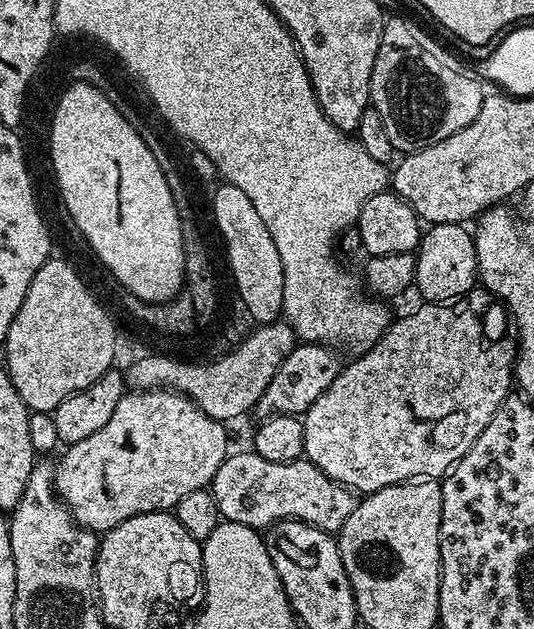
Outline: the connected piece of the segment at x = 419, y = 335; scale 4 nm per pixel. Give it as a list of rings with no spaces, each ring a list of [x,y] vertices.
[[[476,287],[466,297],[460,297],[458,301],[423,303],[420,306],[420,309],[415,309],[412,313],[405,314],[404,317],[396,316],[372,349],[366,349],[364,353],[358,354],[354,358],[356,361],[348,360],[343,370],[337,375],[337,379],[333,379],[333,383],[329,383],[329,387],[321,391],[321,395],[301,417],[303,457],[312,461],[321,471],[325,471],[329,479],[346,485],[348,489],[359,495],[376,493],[390,485],[400,485],[401,482],[412,479],[442,478],[462,459],[465,451],[469,451],[469,447],[477,443],[477,435],[481,435],[481,431],[489,427],[489,419],[493,419],[497,407],[501,407],[501,403],[513,389],[517,341],[513,336],[512,326],[509,324],[509,310],[506,305],[493,303],[493,298],[486,289]]]

